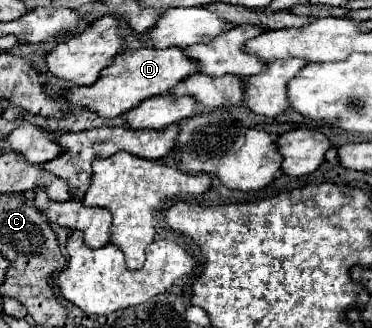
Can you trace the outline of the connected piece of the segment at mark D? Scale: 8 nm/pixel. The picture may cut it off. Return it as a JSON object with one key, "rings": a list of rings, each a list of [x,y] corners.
{"rings":[[[140,47],[134,51],[120,53],[120,57],[116,57],[114,63],[102,71],[96,83],[88,87],[72,87],[66,93],[66,97],[78,107],[88,107],[96,111],[100,117],[116,117],[134,109],[148,97],[166,95],[170,87],[174,87],[188,75],[196,75],[196,73],[198,73],[198,65],[194,65],[194,61],[186,57],[182,47],[166,47],[166,49]]]}

